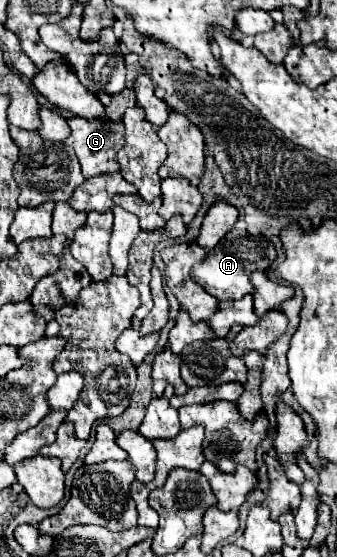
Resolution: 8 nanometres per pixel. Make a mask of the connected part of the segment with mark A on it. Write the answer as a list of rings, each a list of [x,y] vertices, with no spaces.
[[[230,230],[222,242],[212,248],[206,256],[206,260],[198,262],[194,268],[192,268],[192,276],[194,280],[204,286],[212,296],[216,296],[220,302],[224,300],[238,300],[246,294],[252,294],[254,286],[250,282],[250,276],[252,272],[256,270],[264,270],[268,268],[272,262],[276,260],[276,252],[274,252],[274,244],[260,238],[260,236],[252,236],[244,230]]]

